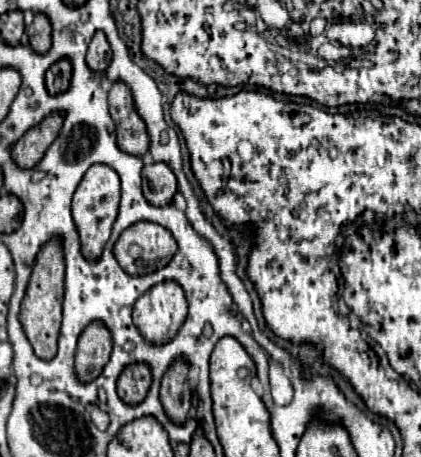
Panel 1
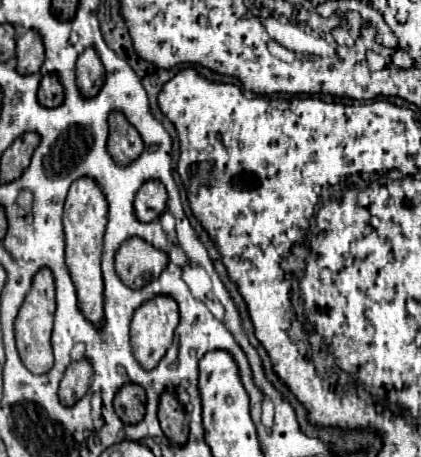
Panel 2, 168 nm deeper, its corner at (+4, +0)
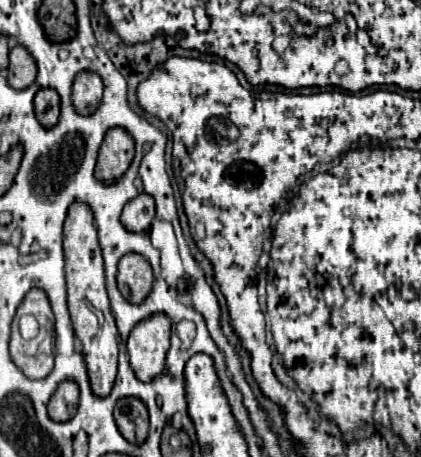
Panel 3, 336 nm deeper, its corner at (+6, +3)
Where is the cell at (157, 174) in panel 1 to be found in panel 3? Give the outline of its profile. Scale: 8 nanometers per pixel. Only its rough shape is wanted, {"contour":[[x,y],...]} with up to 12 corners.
{"contour":[[142,193],[126,203],[120,223],[132,233],[148,231],[156,205]]}

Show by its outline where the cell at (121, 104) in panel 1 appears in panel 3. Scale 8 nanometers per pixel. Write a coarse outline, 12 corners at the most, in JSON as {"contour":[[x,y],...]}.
{"contour":[[110,129],[100,145],[96,179],[112,183],[134,159],[134,139]]}

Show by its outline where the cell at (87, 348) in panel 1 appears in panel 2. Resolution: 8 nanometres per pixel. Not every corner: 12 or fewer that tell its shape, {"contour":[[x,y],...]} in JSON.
{"contour":[[86,356],[70,364],[58,396],[66,406],[88,392],[92,364]]}

